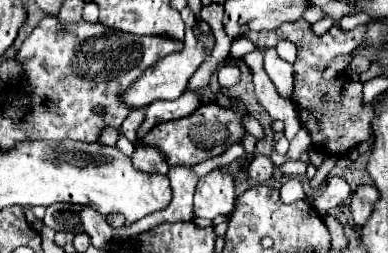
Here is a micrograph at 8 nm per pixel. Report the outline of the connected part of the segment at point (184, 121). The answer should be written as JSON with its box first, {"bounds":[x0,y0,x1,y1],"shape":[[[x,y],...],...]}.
{"bounds":[141,100,245,166],"shape":[[[231,100],[231,108],[223,108],[217,104],[201,106],[197,112],[193,112],[193,116],[157,124],[143,136],[141,144],[161,150],[169,166],[193,166],[225,152],[231,144],[237,144],[241,140],[241,136],[245,134],[245,128],[241,126],[243,114],[245,114],[245,108],[237,100]]]}

